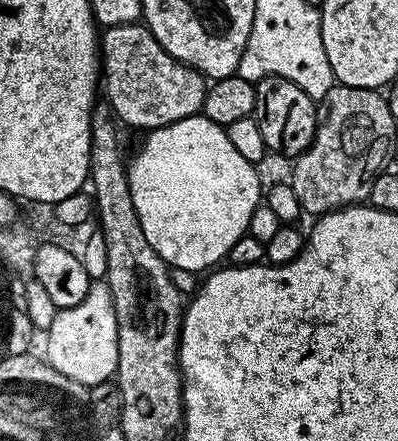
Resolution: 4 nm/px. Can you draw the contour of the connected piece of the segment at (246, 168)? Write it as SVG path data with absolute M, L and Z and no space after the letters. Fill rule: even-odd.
M202 113L185 117L173 125L148 130L146 135L147 140L140 145L135 160L130 160L127 172L141 229L145 229L149 245L153 245L172 268L206 272L227 259L227 251L245 234L255 208L260 206L261 189L259 193L256 164L245 161L229 141L226 130L206 119Z

